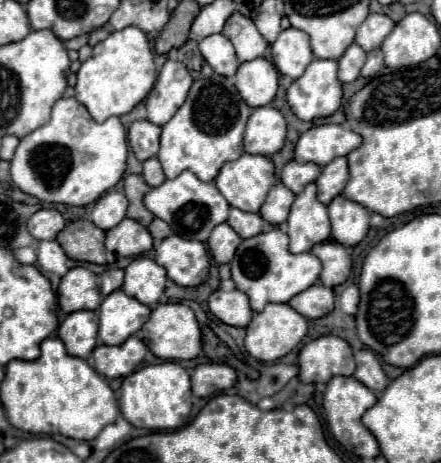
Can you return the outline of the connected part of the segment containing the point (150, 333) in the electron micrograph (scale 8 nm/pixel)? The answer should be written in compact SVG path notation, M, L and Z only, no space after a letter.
M159 304L141 328L139 336L145 340L149 350L163 360L191 360L201 352L201 330L187 304Z

